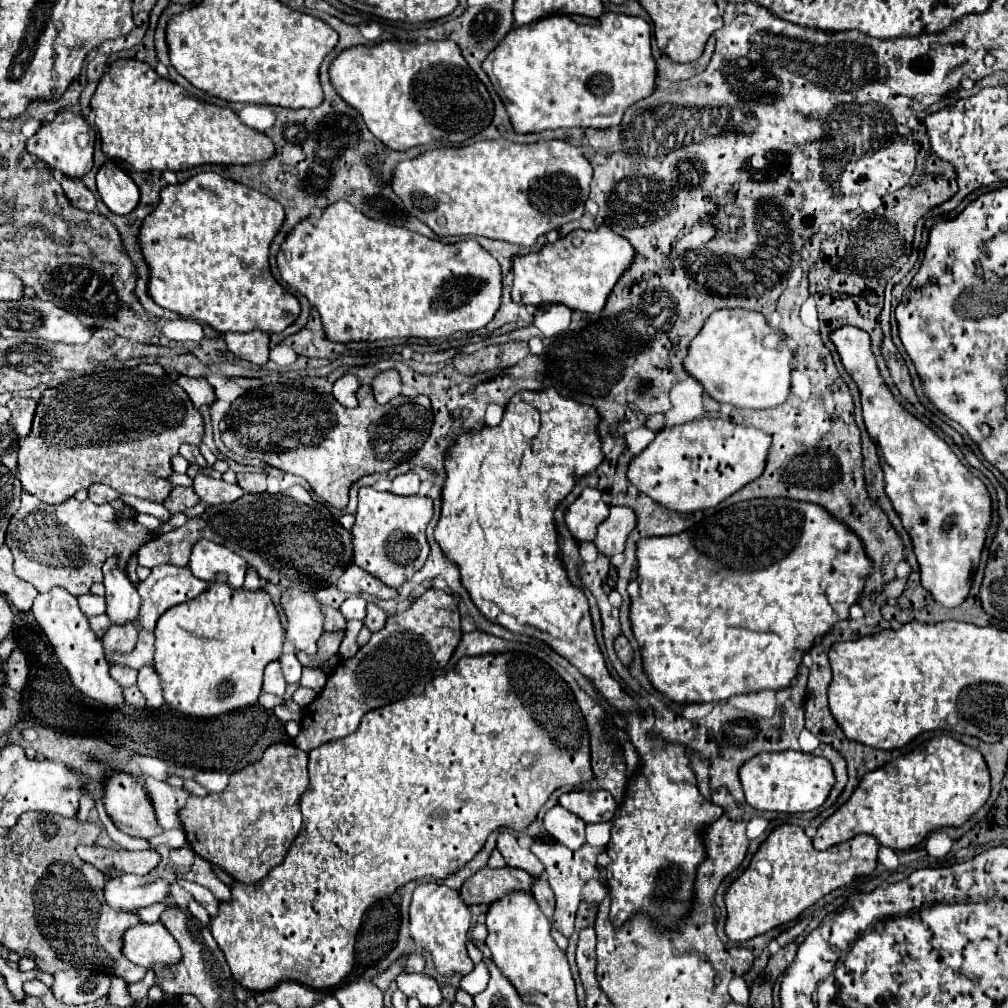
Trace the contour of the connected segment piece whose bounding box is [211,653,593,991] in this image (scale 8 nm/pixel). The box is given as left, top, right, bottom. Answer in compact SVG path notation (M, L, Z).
M505 653L505 655L479 655L479 657L463 657L457 665L443 675L435 677L433 683L427 685L425 693L405 697L403 701L395 701L381 709L369 711L355 733L321 745L309 753L309 777L311 783L307 791L299 799L299 809L303 815L303 827L299 837L293 841L285 861L275 867L261 883L257 885L243 885L237 883L231 889L233 901L221 903L219 915L211 919L211 933L221 947L227 965L231 969L233 979L249 989L249 991L267 991L281 981L299 981L313 989L327 989L339 985L353 969L355 963L355 944L361 929L363 913L379 899L395 893L409 881L433 877L433 879L447 879L449 875L457 873L463 865L467 865L485 845L491 831L499 827L507 827L513 831L527 829L535 819L543 803L551 797L551 793L563 785L577 785L593 779L591 771L591 755L589 755L589 733L585 719L581 715L579 705L567 683L541 659L525 653Z

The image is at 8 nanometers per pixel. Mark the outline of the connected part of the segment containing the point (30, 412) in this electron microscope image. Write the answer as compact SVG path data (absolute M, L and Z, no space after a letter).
M15 397L15 399L11 399L11 401L7 403L7 407L11 409L9 425L15 429L15 433L17 433L19 437L27 435L27 433L31 431L31 421L33 421L33 415L35 415L37 401Z

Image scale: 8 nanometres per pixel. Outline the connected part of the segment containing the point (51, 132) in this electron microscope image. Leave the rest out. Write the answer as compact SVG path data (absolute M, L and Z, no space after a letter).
M65 109L59 111L53 121L45 121L41 125L41 129L27 141L27 149L29 153L45 161L51 169L63 171L63 175L79 179L93 169L93 139L95 131L89 127L89 123L81 115L75 115L71 109Z

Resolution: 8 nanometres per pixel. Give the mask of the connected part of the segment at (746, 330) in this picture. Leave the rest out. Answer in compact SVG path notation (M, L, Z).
M719 309L691 341L685 367L693 379L699 379L705 393L719 403L731 403L741 409L769 409L781 405L791 389L793 351L785 335L771 327L759 311Z

